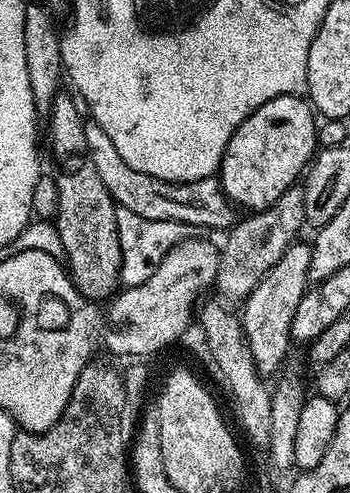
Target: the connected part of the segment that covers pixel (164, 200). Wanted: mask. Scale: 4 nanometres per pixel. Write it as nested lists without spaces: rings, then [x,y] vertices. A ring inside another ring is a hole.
[[[93,121],[85,122],[86,145],[90,157],[94,161],[94,169],[98,169],[98,177],[102,177],[102,185],[106,187],[112,202],[117,207],[130,209],[130,213],[138,213],[138,217],[146,217],[150,221],[178,221],[190,225],[193,229],[200,227],[233,226],[233,204],[229,203],[220,187],[219,178],[209,177],[190,181],[189,183],[171,183],[158,177],[150,177],[150,173],[142,173],[130,165],[114,149],[113,141],[106,135],[106,131]]]

